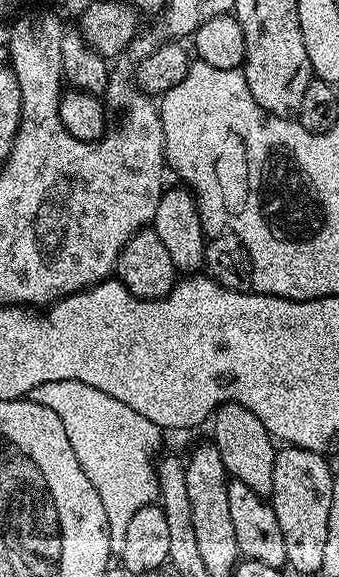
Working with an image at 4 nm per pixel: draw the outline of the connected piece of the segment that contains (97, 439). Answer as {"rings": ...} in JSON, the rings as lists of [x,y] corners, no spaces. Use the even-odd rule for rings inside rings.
{"rings":[[[47,381],[45,385],[36,385],[28,397],[33,403],[44,405],[60,421],[62,434],[68,437],[80,469],[84,469],[88,481],[100,493],[104,517],[108,517],[111,552],[120,553],[132,516],[158,498],[154,450],[162,443],[163,428],[148,421],[148,417],[140,417],[136,409],[128,409],[124,401],[84,385],[84,381]]]}

